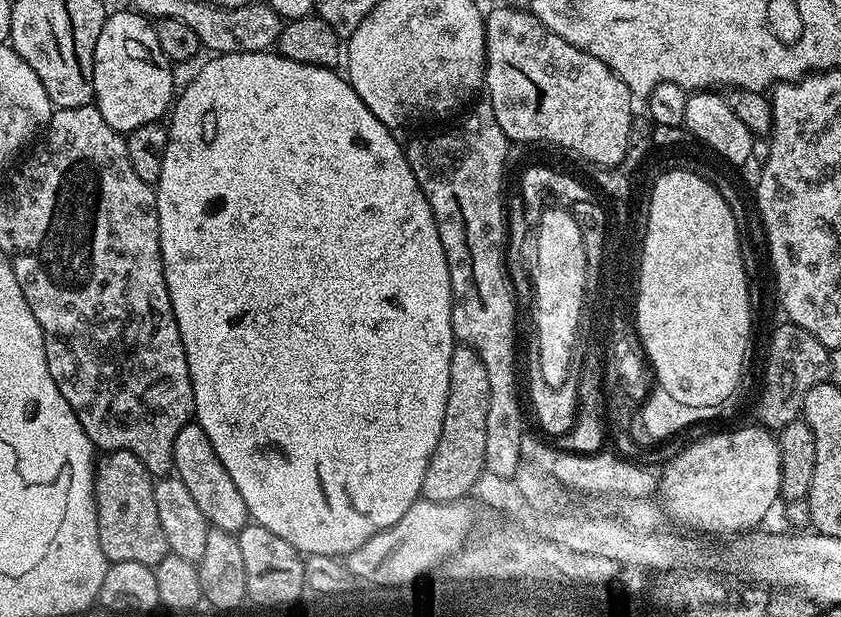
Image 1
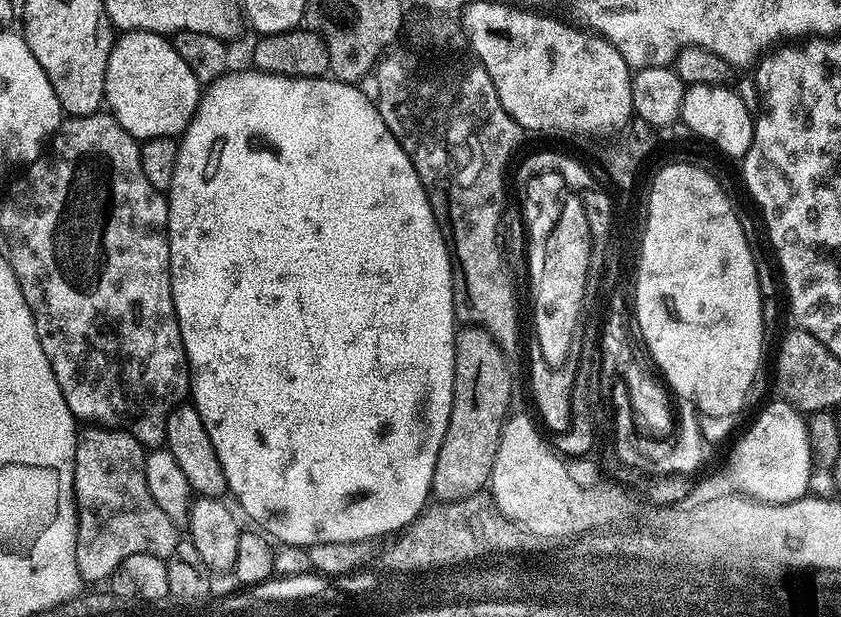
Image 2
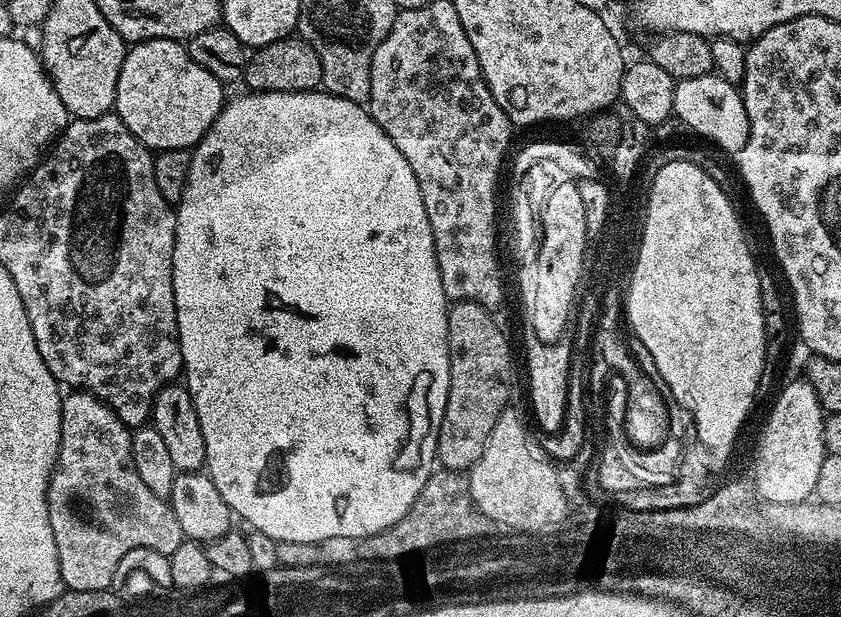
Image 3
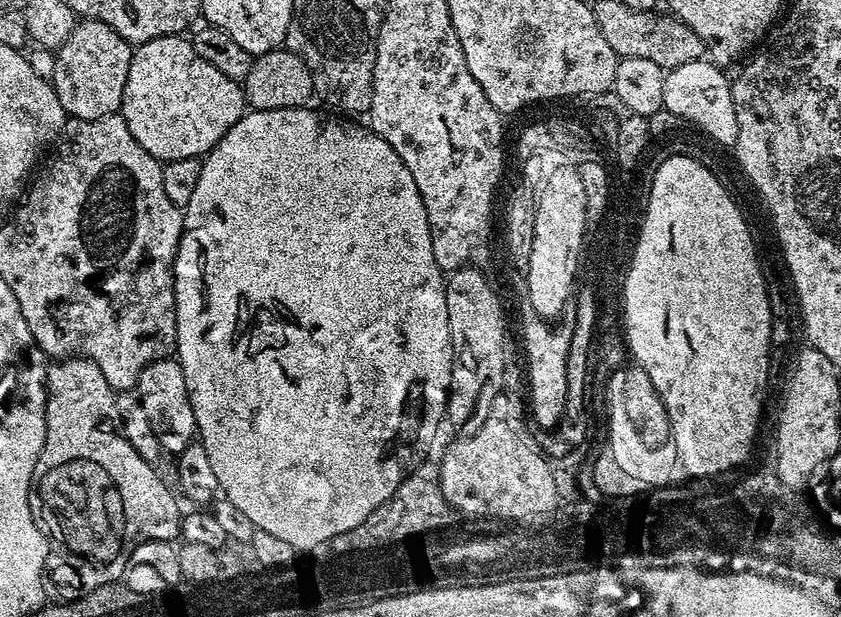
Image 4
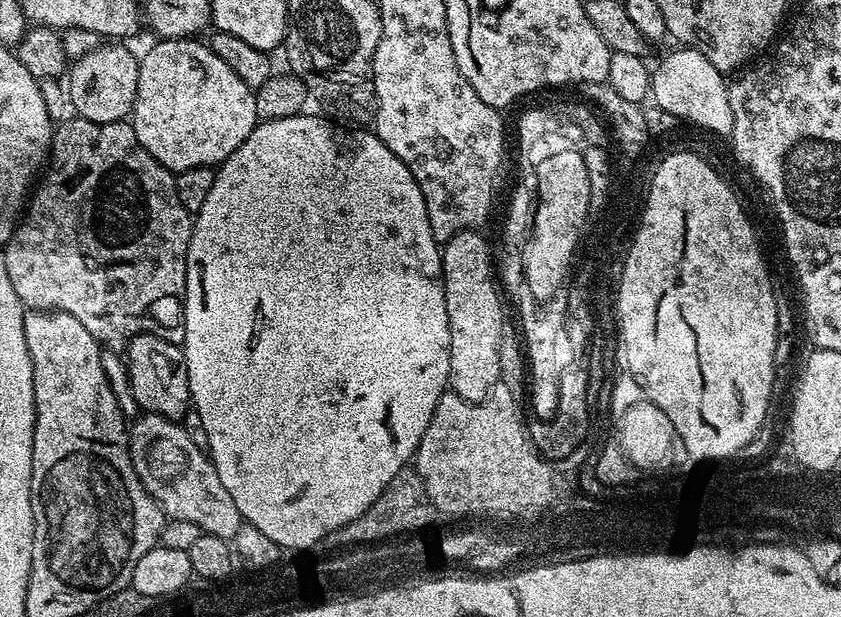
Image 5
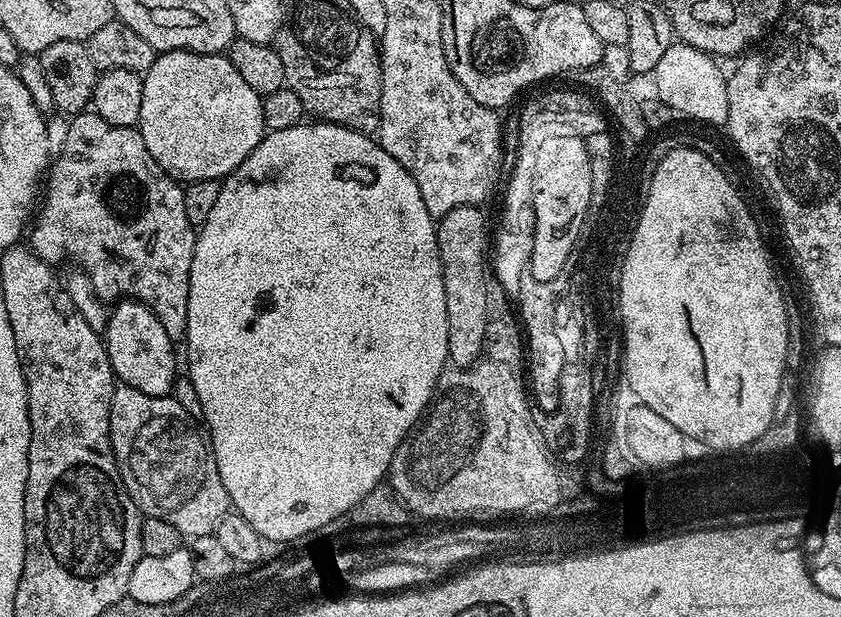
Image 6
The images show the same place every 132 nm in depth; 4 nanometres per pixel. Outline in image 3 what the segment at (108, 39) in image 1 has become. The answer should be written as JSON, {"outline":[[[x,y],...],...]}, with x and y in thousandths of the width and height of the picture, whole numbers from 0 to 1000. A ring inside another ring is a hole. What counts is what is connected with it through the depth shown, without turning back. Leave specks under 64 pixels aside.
{"outline":[[[168,65],[158,70],[156,76],[149,83],[147,99],[145,100],[145,120],[140,120],[140,146],[138,147],[138,173],[137,186],[145,191],[145,198],[155,211],[155,217],[163,220],[172,237],[185,246],[196,246],[197,243],[212,243],[213,240],[229,241],[233,232],[238,229],[245,217],[245,211],[250,211],[250,204],[259,191],[259,185],[266,177],[269,167],[269,154],[266,156],[268,138],[259,128],[254,126],[254,120],[250,120],[250,113],[244,113],[241,107],[235,107],[235,100],[231,100],[231,94],[226,94],[222,76],[213,65]]]}

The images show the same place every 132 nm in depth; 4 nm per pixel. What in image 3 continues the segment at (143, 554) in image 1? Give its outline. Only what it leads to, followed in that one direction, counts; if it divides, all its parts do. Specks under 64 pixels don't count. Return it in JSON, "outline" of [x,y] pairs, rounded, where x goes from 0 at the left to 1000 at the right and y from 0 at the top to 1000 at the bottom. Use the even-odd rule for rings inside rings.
{"outline":[[[86,632],[75,643],[71,728],[67,737],[67,752],[62,759],[62,771],[57,778],[57,831],[59,833],[59,859],[64,859],[64,885],[69,885],[71,943],[77,955],[86,955],[88,958],[121,958],[124,955],[132,955],[138,937],[140,911],[145,911],[145,904],[150,904],[150,898],[155,898],[155,891],[177,888],[178,891],[188,891],[188,898],[201,903],[207,898],[207,891],[212,891],[212,885],[220,875],[216,865],[216,853],[212,853],[212,840],[207,840],[205,818],[200,815],[199,809],[183,801],[169,781],[168,770],[161,760],[159,742],[156,739],[156,713],[157,700],[140,677],[140,671],[136,671],[136,665],[131,665],[131,658],[122,655],[112,639],[99,632]]]}

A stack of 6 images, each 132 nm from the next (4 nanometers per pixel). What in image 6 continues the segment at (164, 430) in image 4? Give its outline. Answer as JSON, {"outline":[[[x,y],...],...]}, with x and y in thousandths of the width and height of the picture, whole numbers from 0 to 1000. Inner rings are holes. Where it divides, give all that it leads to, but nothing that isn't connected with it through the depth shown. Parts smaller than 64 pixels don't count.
{"outline":[[[147,483],[134,491],[121,549],[133,603],[143,622],[180,642],[197,642],[208,630],[212,605],[209,571],[205,566],[207,553],[197,541],[197,528],[169,489]]]}

